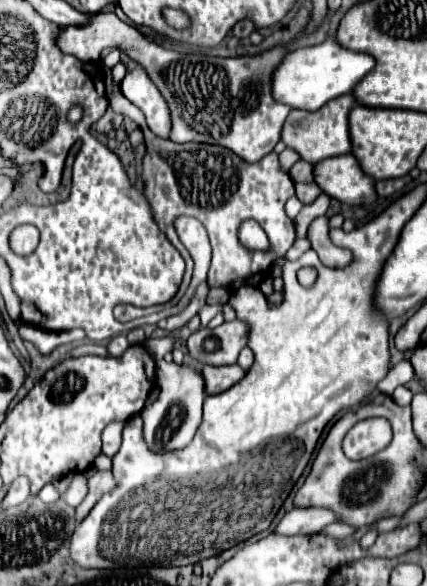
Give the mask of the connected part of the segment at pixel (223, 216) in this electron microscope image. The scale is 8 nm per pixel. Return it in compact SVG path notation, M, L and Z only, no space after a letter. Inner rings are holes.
M100 64L104 72L109 106L114 112L134 119L144 133L144 143L146 143L146 155L142 159L144 195L152 207L152 217L156 225L162 229L162 233L168 237L168 241L176 247L186 263L184 281L178 293L162 307L166 309L178 303L193 273L193 260L187 249L181 244L174 225L172 225L174 219L180 215L196 217L208 229L210 243L212 243L212 265L210 265L210 277L208 277L210 287L224 287L228 291L238 289L242 285L260 287L260 281L266 277L268 269L272 267L274 257L284 257L286 251L296 241L294 221L284 211L286 201L294 195L294 183L290 175L286 175L280 169L278 155L270 153L262 161L250 165L242 161L238 155L234 155L230 149L222 149L218 145L202 145L202 143L180 145L170 139L162 139L154 135L148 129L142 111L120 92L114 92L111 69L106 69L106 66ZM228 171L230 171L230 179L228 179ZM246 219L258 221L260 227L266 231L268 241L270 241L270 253L246 249L240 243L238 225Z

